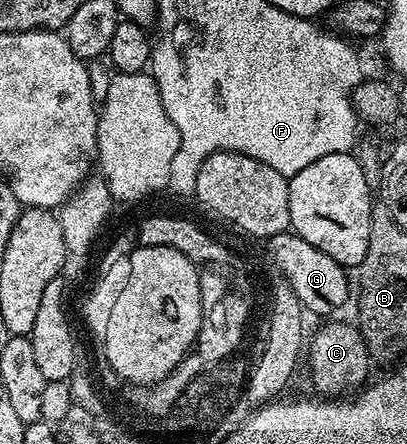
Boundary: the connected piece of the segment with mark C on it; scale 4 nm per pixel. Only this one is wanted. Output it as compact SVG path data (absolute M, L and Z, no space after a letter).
M339 318L323 322L315 333L310 333L305 344L305 366L311 371L311 384L323 398L343 398L368 383L367 371L373 365L373 357L365 346L365 338L354 323L342 324Z

